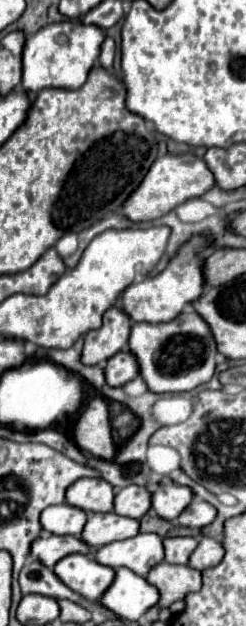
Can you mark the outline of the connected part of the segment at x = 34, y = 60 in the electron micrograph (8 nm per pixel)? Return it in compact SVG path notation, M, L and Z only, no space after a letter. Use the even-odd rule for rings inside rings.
M61 21L61 23L51 23L45 29L39 29L35 35L27 37L27 41L25 41L21 85L29 93L39 93L41 89L49 89L49 87L79 89L87 81L87 75L93 69L93 65L97 63L103 41L105 41L105 31L97 25ZM59 33L69 35L67 45L59 45L55 41L55 35L59 35Z

